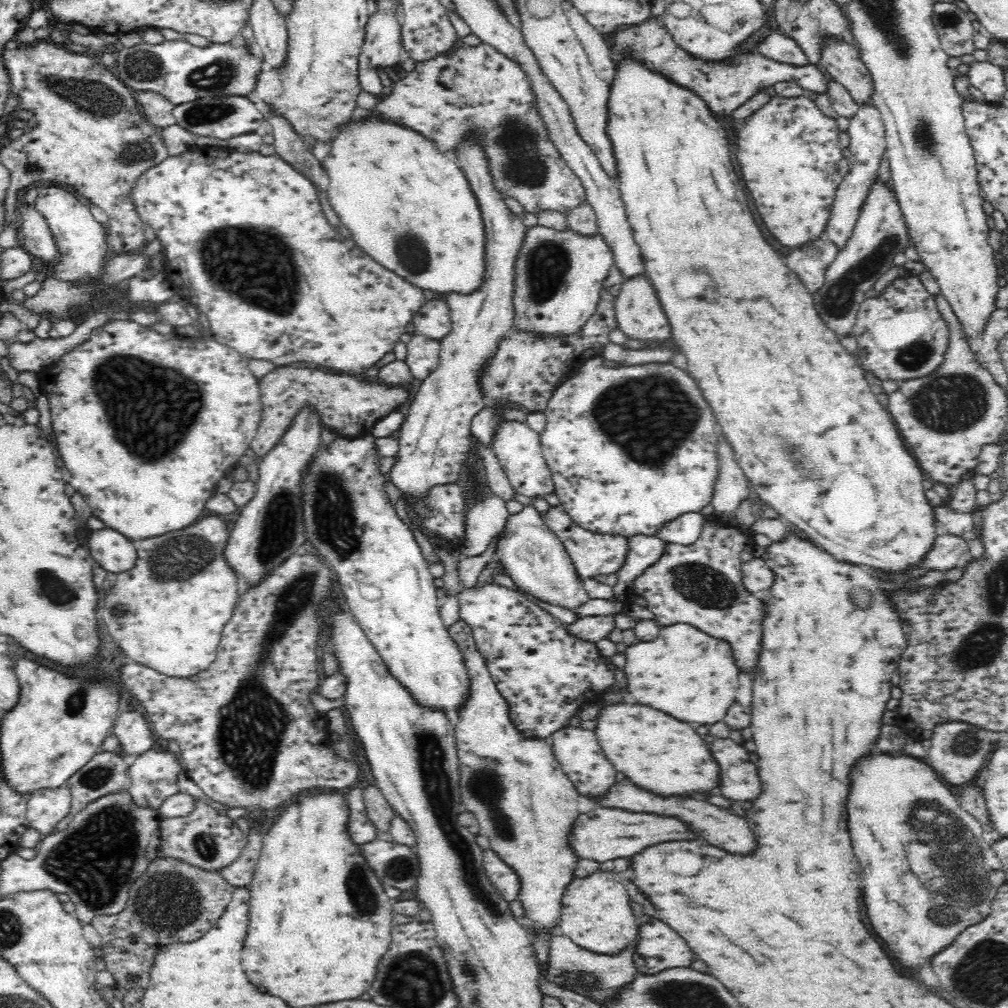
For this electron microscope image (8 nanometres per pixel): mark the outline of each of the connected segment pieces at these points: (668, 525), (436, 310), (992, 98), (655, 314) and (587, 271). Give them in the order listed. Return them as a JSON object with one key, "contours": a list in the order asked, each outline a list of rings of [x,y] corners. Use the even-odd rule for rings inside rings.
{"contours":[[[[685,512],[664,521],[655,532],[655,535],[666,543],[690,546],[701,535],[704,515],[700,512]]],[[[431,300],[416,311],[412,324],[416,333],[434,340],[442,340],[452,331],[449,307],[444,300]]],[[[988,59],[972,61],[965,74],[972,88],[979,88],[986,96],[986,101],[997,104],[1007,91],[1004,83],[1004,71]]],[[[638,273],[621,282],[620,291],[615,300],[615,316],[618,329],[628,338],[644,341],[660,341],[660,344],[671,338],[671,327],[658,299],[654,285],[648,280],[647,274]]],[[[540,225],[528,228],[514,266],[513,303],[516,313],[513,328],[523,332],[531,330],[544,335],[578,332],[584,326],[584,322],[596,312],[604,280],[608,276],[608,270],[614,265],[614,251],[598,231],[584,235],[570,228],[558,230]]]]}

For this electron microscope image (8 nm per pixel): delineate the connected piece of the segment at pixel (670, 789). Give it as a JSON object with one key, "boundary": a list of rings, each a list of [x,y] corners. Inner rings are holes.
{"boundary":[[[601,704],[598,716],[595,718],[596,738],[604,752],[604,756],[610,758],[616,770],[630,776],[636,784],[642,784],[642,788],[650,788],[652,792],[662,792],[664,796],[674,794],[692,794],[692,792],[706,792],[714,788],[714,760],[704,744],[704,740],[690,728],[688,724],[658,712],[646,704]]]}

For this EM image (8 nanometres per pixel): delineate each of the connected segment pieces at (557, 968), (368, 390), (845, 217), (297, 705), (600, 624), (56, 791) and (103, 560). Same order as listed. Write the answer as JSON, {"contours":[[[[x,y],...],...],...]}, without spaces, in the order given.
{"contours":[[[[557,932],[553,933],[549,940],[548,958],[543,978],[558,983],[563,986],[562,971],[588,971],[598,977],[598,988],[592,992],[584,992],[582,996],[587,996],[590,1000],[600,1004],[605,1001],[606,997],[613,995],[622,985],[629,983],[635,976],[636,968],[633,963],[634,950],[638,946],[637,934],[634,940],[631,940],[618,954],[607,955],[595,953],[585,948],[579,947],[570,937],[564,936]]],[[[288,365],[276,367],[268,374],[257,378],[261,398],[262,414],[256,436],[251,440],[250,448],[256,458],[263,457],[279,441],[280,436],[290,426],[291,418],[302,405],[314,405],[320,411],[325,427],[336,434],[364,436],[385,418],[396,412],[412,398],[412,385],[374,384],[360,380],[356,375],[328,373],[310,368],[292,368]]],[[[871,101],[860,103],[858,112],[854,118],[850,118],[847,129],[850,135],[849,149],[851,155],[847,158],[848,172],[842,177],[842,182],[836,191],[836,200],[831,206],[831,215],[824,230],[824,237],[834,241],[838,248],[842,248],[847,238],[852,234],[854,225],[858,221],[859,212],[866,204],[868,192],[872,184],[877,180],[879,164],[885,158],[885,126],[881,117],[881,111]]],[[[311,549],[306,554],[298,555],[294,553],[290,555],[277,567],[272,572],[268,572],[266,576],[263,576],[256,584],[250,585],[248,590],[240,596],[240,602],[238,602],[238,606],[235,606],[230,622],[223,628],[216,660],[208,670],[197,674],[198,683],[189,682],[184,677],[162,674],[162,672],[136,662],[127,663],[120,669],[122,683],[126,691],[132,696],[132,700],[136,701],[135,706],[138,706],[139,710],[146,713],[146,716],[148,716],[146,719],[152,724],[154,732],[164,739],[172,739],[178,742],[180,752],[182,752],[183,769],[186,771],[186,776],[212,801],[230,808],[244,808],[248,809],[248,811],[274,810],[286,800],[290,800],[292,796],[298,796],[300,792],[314,790],[314,788],[319,790],[322,790],[322,788],[325,790],[347,788],[348,791],[350,786],[356,783],[360,775],[359,767],[353,760],[342,760],[336,758],[335,754],[332,753],[333,750],[329,739],[330,730],[325,715],[318,713],[310,701],[310,694],[316,694],[319,682],[323,677],[320,654],[317,652],[319,621],[317,608],[319,604],[322,604],[323,600],[336,598],[336,595],[331,590],[335,574],[327,566],[327,563],[313,553]]],[[[597,615],[579,617],[576,622],[564,625],[564,627],[572,638],[596,644],[596,642],[608,638],[608,634],[615,628],[615,624],[613,615]]],[[[64,785],[32,792],[25,812],[28,826],[41,838],[55,834],[58,823],[68,816],[71,804],[71,792]]],[[[112,528],[94,532],[88,542],[88,548],[94,560],[98,560],[102,569],[108,570],[108,573],[124,572],[132,568],[138,558],[134,542]]]]}

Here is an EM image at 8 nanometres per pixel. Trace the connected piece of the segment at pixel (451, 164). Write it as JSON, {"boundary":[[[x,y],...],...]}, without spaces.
{"boundary":[[[358,112],[354,117],[359,117],[359,119],[351,119],[347,123],[342,123],[331,140],[331,150],[322,160],[322,166],[329,176],[329,186],[324,192],[324,202],[329,203],[332,210],[339,216],[339,221],[350,230],[356,244],[374,262],[378,262],[382,268],[394,272],[396,276],[404,278],[408,284],[412,284],[422,291],[430,290],[436,294],[464,294],[467,296],[467,294],[479,292],[484,287],[484,280],[486,280],[486,231],[478,199],[472,192],[466,175],[456,162],[455,154],[440,150],[435,142],[420,135],[419,132],[390,122],[383,122],[377,116],[365,113],[367,112]]]}

